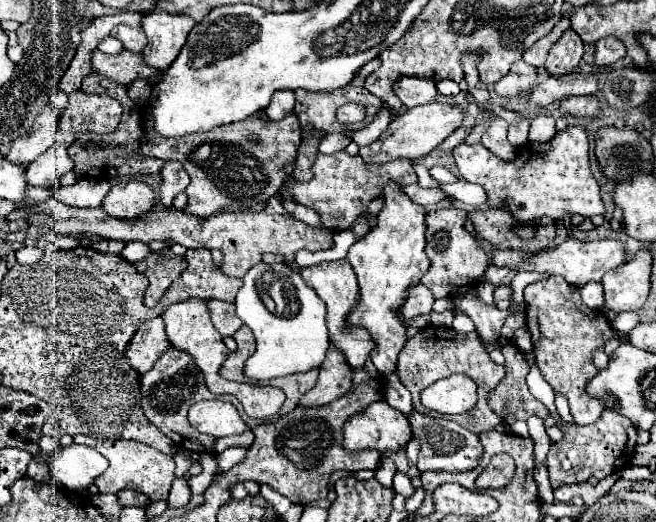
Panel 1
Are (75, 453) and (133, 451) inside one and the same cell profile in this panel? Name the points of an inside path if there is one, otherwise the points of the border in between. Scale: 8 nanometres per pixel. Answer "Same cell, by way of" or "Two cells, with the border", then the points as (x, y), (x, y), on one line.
Two cells, with the border (75, 443), (88, 445), (90, 448), (100, 452), (104, 458), (107, 458), (107, 468), (101, 476), (94, 480), (93, 488)

